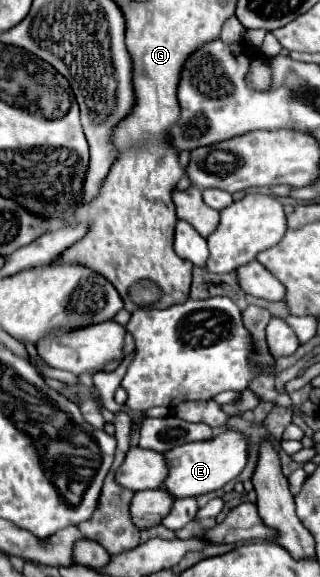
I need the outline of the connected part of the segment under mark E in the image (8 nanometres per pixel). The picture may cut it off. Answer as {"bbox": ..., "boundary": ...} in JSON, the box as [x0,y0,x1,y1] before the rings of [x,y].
{"bbox":[162,432,246,498],"boundary":[[[226,432],[226,434],[206,440],[206,442],[190,442],[190,444],[172,448],[164,454],[164,458],[166,458],[166,466],[168,466],[168,476],[162,484],[162,488],[174,498],[200,496],[200,494],[222,488],[224,484],[234,480],[244,470],[246,442],[238,432]]]}

